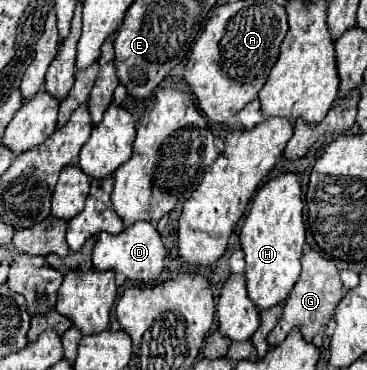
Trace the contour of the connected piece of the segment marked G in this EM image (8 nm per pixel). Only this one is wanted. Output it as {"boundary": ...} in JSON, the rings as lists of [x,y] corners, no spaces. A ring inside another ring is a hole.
{"boundary":[[[308,248],[302,254],[302,274],[300,274],[300,280],[290,290],[290,296],[286,298],[286,306],[284,306],[282,318],[280,318],[278,326],[274,328],[274,332],[270,332],[270,336],[268,336],[270,346],[280,344],[288,336],[288,332],[292,328],[296,328],[296,326],[302,330],[302,336],[312,342],[316,332],[318,332],[318,328],[322,324],[330,322],[336,304],[342,300],[344,294],[342,294],[340,288],[342,288],[342,282],[340,282],[338,268],[334,266],[334,262],[328,256],[324,256],[320,250]]]}

